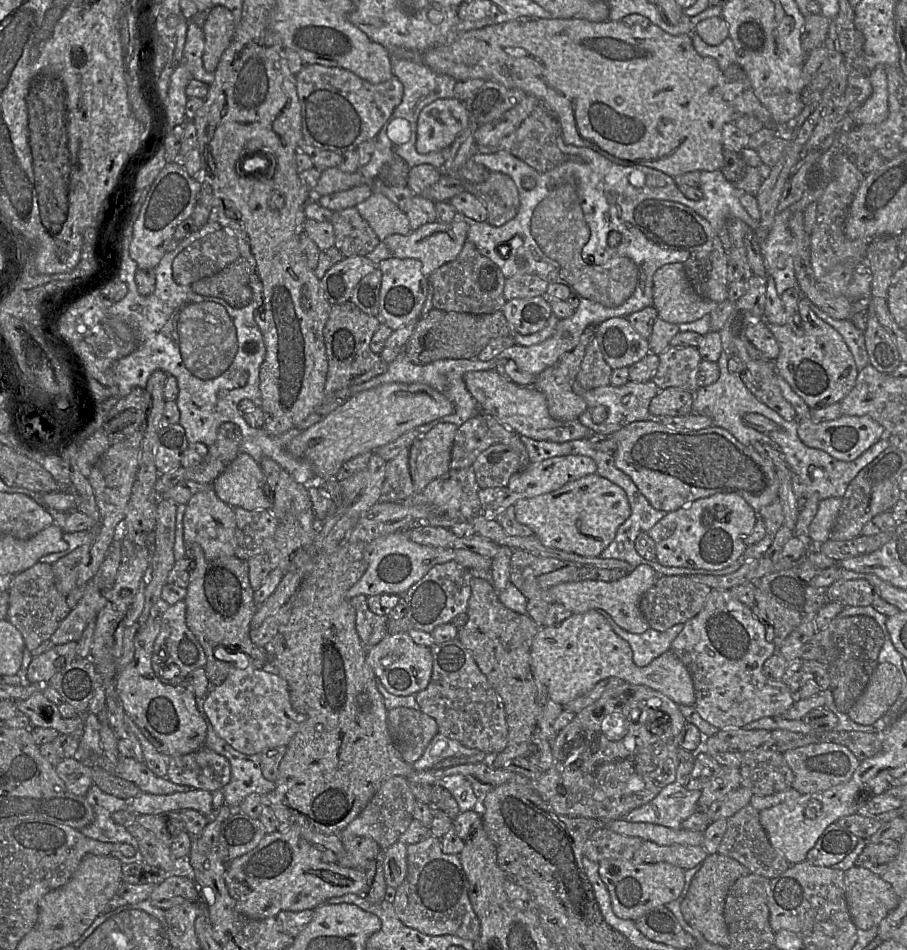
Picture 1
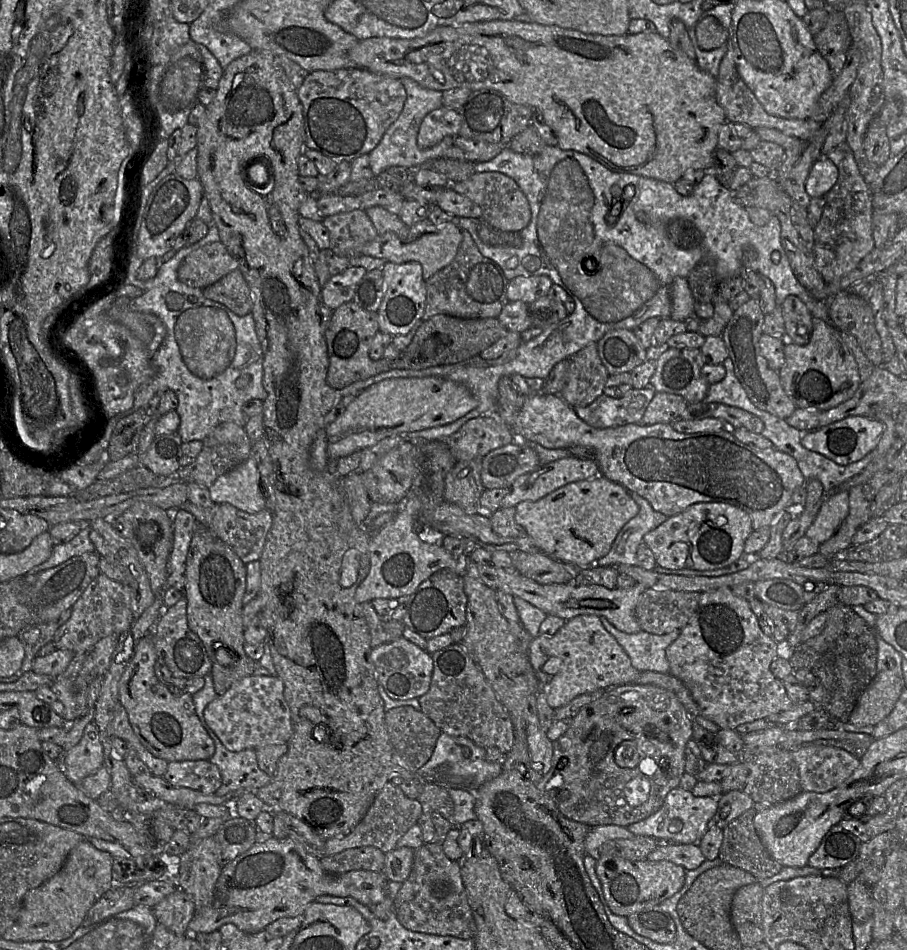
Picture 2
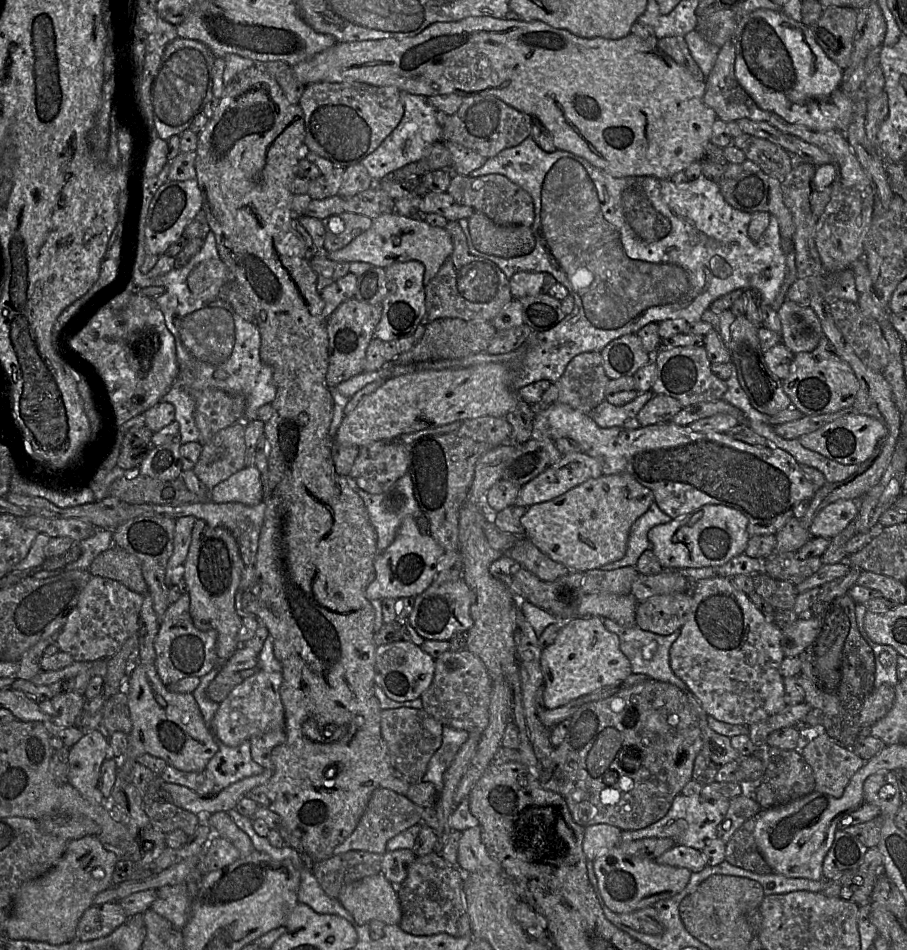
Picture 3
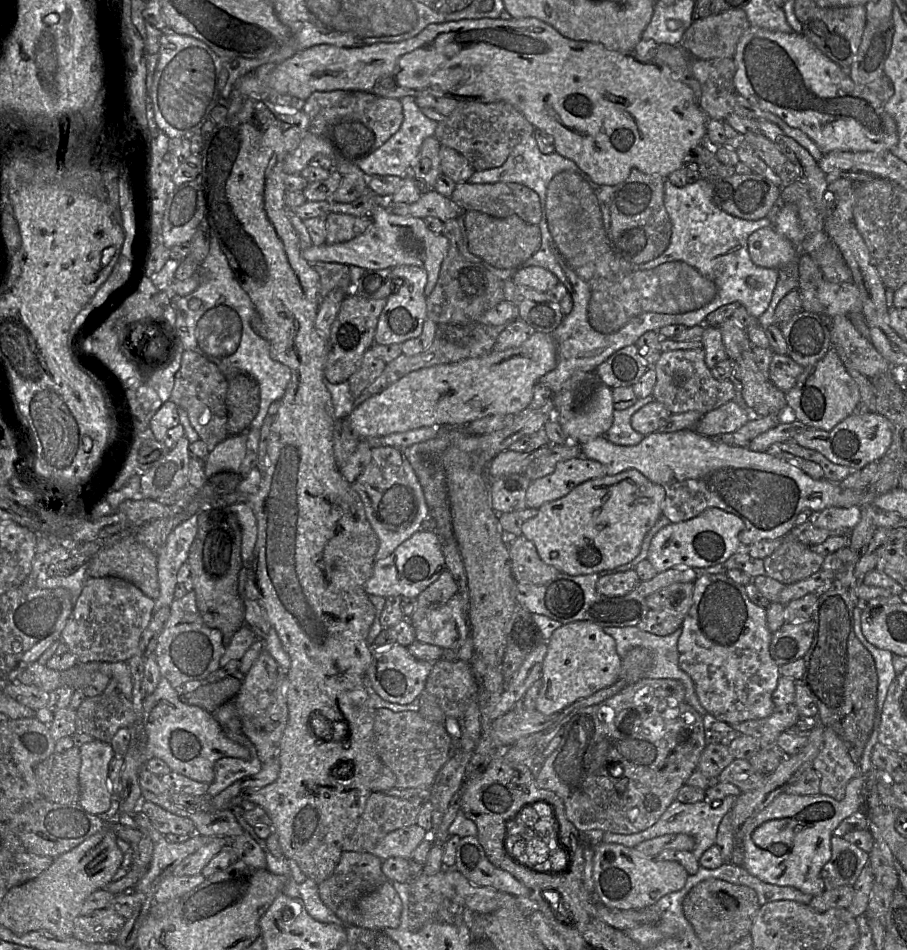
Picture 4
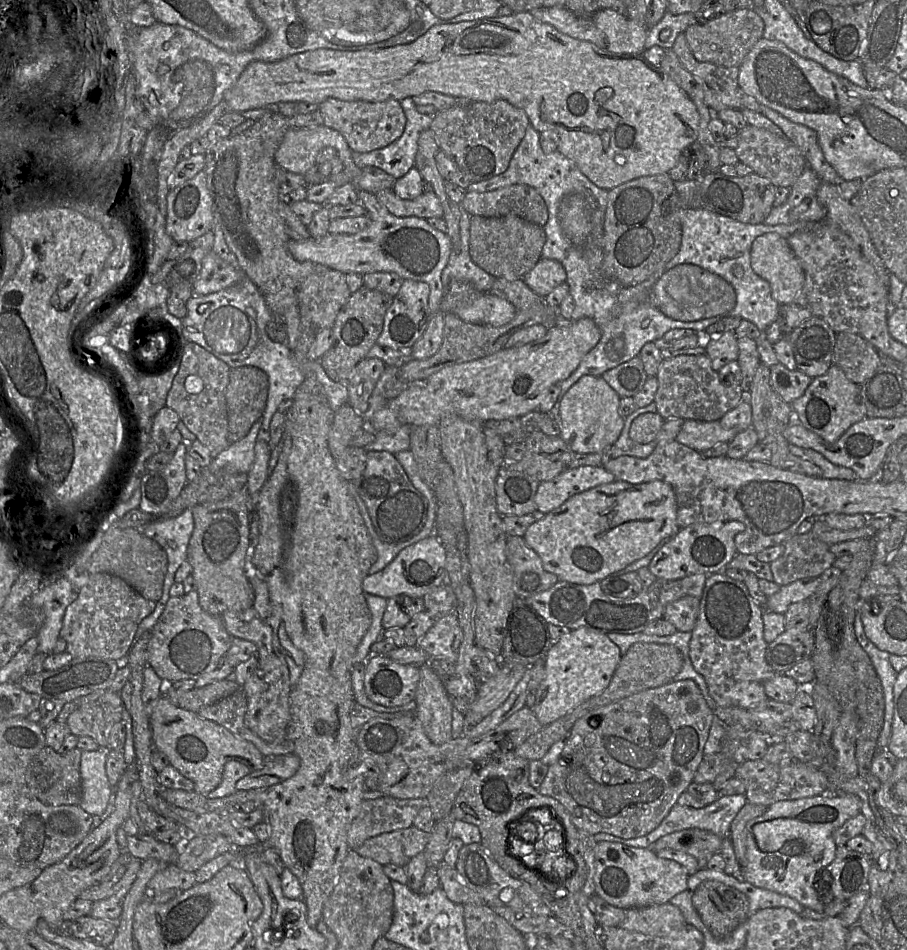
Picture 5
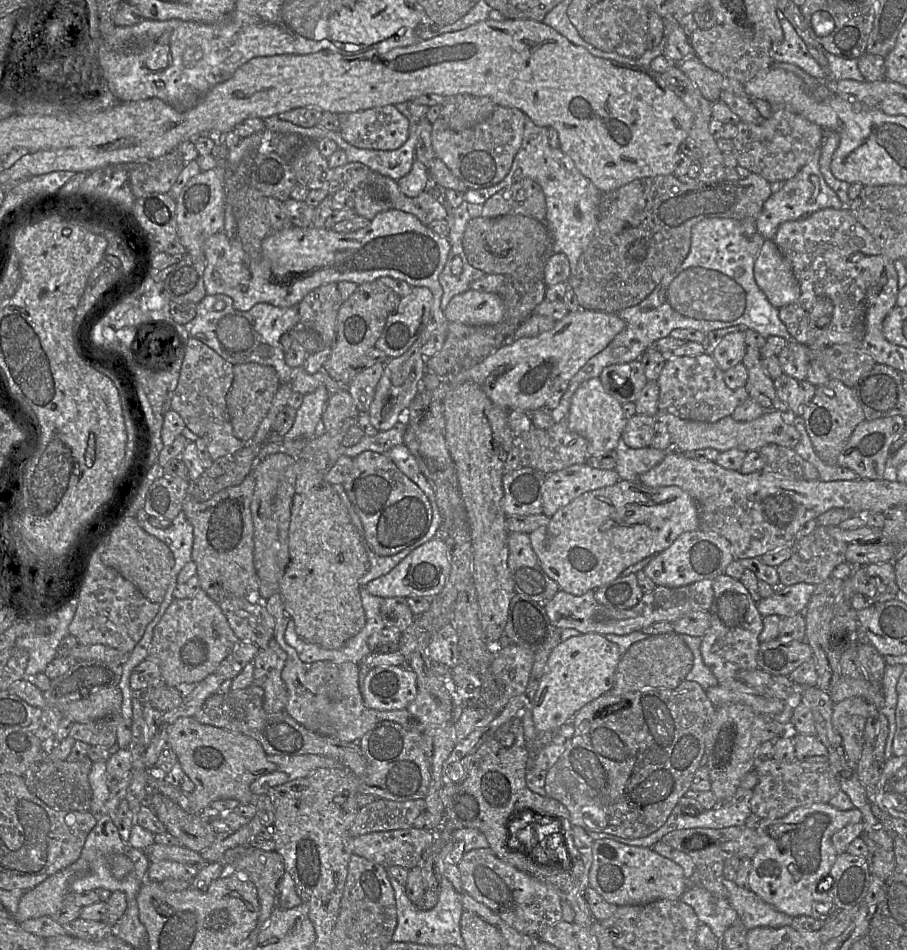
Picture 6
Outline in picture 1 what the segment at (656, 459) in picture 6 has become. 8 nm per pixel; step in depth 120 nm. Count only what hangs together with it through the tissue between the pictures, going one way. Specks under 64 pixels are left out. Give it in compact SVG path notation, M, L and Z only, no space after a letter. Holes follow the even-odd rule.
M629 380L623 386L616 387L609 384L591 390L583 389L576 381L574 381L572 389L576 394L582 396L587 404L586 410L578 418L579 422L591 429L596 435L606 437L632 422L649 419L650 402L660 391L651 380L643 383L632 382ZM597 406L605 406L608 409L608 416L602 423L595 423L591 418L591 410Z

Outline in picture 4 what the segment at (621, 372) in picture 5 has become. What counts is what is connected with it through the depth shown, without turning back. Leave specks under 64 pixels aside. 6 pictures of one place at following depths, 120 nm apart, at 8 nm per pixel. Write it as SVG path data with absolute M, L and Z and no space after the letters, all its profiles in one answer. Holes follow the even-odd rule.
M636 344L625 346L614 352L596 368L599 382L611 388L633 386L650 365L639 352Z

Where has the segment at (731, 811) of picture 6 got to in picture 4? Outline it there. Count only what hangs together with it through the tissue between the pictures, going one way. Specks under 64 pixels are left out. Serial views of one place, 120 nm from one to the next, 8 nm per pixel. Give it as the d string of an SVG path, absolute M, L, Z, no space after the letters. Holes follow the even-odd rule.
M727 796L722 801L715 800L712 803L707 803L705 800L697 803L682 803L675 800L661 818L650 828L629 835L605 832L602 837L602 843L621 844L635 848L639 843L655 837L682 833L694 838L695 847L692 852L695 858L699 860L707 849L716 844L719 825L724 816L733 808L736 800L736 796Z

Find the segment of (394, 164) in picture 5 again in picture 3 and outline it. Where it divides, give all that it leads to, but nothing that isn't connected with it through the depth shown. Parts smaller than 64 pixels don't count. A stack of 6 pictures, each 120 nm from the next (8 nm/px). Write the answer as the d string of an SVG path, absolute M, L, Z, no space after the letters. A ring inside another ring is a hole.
M402 91L401 98L404 104L402 121L383 143L362 162L375 181L383 179L387 174L410 163L423 159L428 155L433 144L443 141L442 127L436 119L437 110L428 103L427 98Z

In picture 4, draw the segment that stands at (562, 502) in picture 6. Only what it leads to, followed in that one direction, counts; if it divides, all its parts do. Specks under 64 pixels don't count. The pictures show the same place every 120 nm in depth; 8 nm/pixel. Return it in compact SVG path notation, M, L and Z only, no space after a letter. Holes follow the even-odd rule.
M583 455L559 462L551 474L531 481L526 492L526 505L538 509L544 503L567 495L584 481L605 475L602 463Z

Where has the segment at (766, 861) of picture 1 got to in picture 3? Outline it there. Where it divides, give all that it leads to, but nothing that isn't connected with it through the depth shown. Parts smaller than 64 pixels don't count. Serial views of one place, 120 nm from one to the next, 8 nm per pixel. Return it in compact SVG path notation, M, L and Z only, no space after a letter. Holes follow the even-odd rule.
M756 818L747 820L726 843L726 861L736 867L757 873L770 874L772 869L756 847L754 828Z

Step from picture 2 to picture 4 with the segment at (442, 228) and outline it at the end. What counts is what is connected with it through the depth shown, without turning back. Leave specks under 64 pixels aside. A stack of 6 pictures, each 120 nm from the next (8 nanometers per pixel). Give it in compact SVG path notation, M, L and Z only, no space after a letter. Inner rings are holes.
M387 204L374 206L372 225L352 240L316 246L303 250L302 255L308 262L336 262L359 266L363 269L386 269L400 265L413 265L426 270L427 283L424 289L428 297L433 291L440 274L441 265L449 250L449 240L442 234L433 232L422 218L393 214Z

